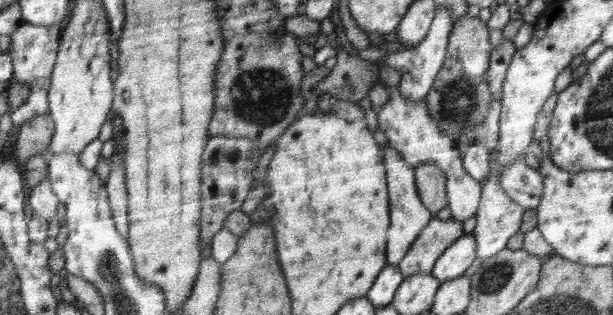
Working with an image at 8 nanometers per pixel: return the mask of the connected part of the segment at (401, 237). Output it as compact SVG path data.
M376 142L380 152L382 152L382 164L386 166L386 180L388 180L388 230L386 230L386 250L384 260L387 265L397 267L400 260L406 256L410 250L410 245L420 231L428 224L434 215L423 205L419 197L418 184L415 182L415 167L404 162L400 153L395 147L384 147L380 142Z

